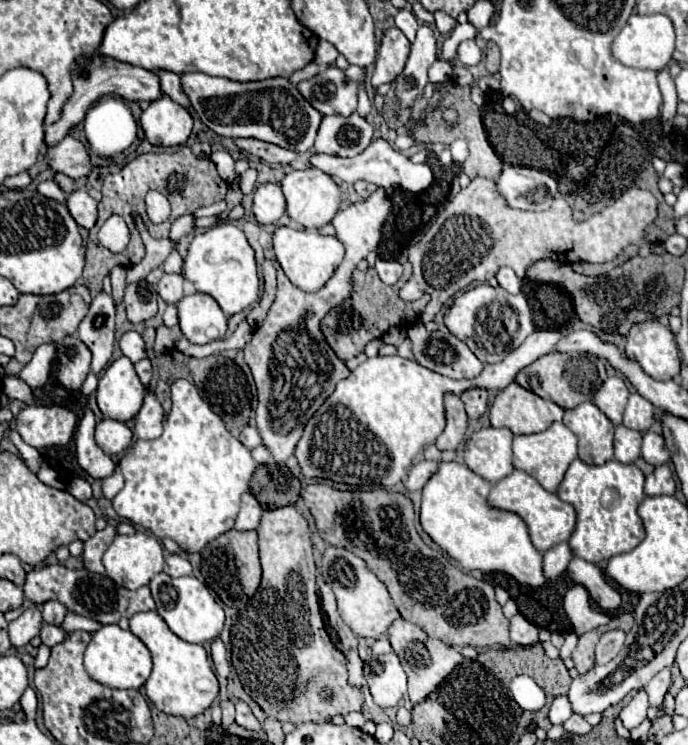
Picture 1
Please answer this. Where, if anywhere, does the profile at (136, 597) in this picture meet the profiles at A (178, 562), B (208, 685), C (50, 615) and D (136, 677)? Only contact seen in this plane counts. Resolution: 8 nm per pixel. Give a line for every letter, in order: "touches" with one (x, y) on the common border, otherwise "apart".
A: apart
B: touches (142, 611)
C: touches (56, 600)
D: touches (109, 623)

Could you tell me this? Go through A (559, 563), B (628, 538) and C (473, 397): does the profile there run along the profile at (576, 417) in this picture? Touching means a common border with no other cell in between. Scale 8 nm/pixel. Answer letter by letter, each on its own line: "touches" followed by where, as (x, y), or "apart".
A: apart
B: touches (593, 464)
C: apart

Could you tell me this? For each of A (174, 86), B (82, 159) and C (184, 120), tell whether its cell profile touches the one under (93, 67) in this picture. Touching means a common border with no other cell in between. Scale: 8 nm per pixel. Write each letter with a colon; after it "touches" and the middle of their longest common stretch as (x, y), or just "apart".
A: touches (159, 82)
B: touches (57, 141)
C: touches (157, 98)

